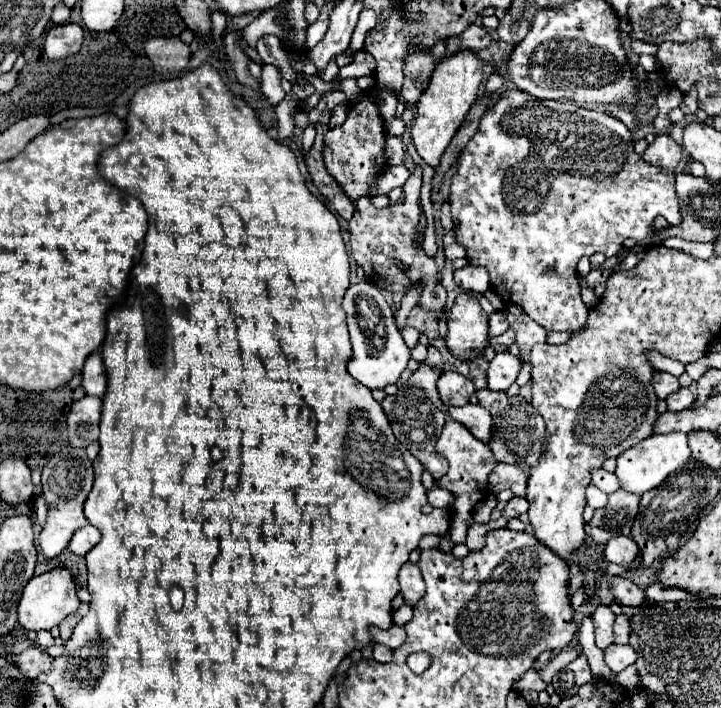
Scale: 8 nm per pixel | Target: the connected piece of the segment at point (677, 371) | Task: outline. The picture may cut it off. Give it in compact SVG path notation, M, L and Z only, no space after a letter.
M647 352L647 356L649 356L651 364L653 364L657 370L661 370L661 372L669 372L669 374L673 374L673 376L677 376L677 378L685 372L685 366L683 366L681 362L673 360L673 358L667 358L667 356L661 356L659 352Z

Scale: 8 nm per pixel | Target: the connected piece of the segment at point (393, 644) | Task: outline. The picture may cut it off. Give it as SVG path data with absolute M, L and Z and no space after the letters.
M397 624L391 626L389 630L377 630L377 628L373 628L371 634L375 636L375 642L385 644L391 650L397 650L405 642L405 628L397 626Z

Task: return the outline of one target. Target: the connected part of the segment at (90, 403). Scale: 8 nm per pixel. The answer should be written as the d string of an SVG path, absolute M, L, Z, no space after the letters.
M85 396L73 402L67 416L67 430L71 446L85 448L99 436L99 418L101 418L103 400L97 396Z

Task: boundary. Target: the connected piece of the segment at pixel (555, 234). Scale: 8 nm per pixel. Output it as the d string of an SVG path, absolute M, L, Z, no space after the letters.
M509 90L501 100L481 118L477 134L471 138L471 142L465 146L465 150L459 156L459 170L453 178L451 184L451 212L453 220L459 222L457 228L457 242L461 242L467 248L467 260L469 264L475 266L485 266L491 276L491 288L503 296L509 304L517 304L523 308L525 314L529 314L539 326L545 330L555 330L555 332L569 332L575 334L581 328L585 328L589 308L581 302L579 296L579 280L577 280L577 262L583 256L593 256L597 252L605 254L607 258L615 256L619 248L623 246L623 240L633 238L639 244L645 244L645 240L651 238L651 224L655 216L663 216L667 222L677 224L681 220L679 216L679 198L675 194L675 174L665 168L657 168L647 164L635 150L633 150L633 138L629 128L603 112L593 112L587 108L577 106L573 100L539 100L533 98L531 94L523 94L521 90Z

